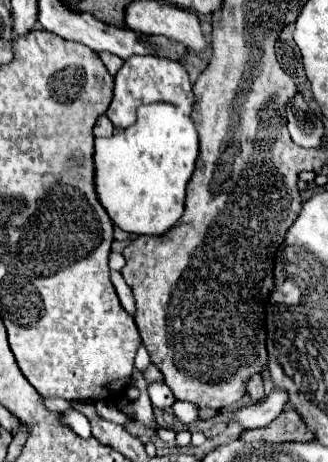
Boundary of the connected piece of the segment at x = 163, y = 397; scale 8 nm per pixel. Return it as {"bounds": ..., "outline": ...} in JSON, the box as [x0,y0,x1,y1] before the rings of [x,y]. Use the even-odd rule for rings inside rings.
{"bounds":[147,381,175,409],"outline":[[[163,381],[147,383],[147,393],[149,393],[153,407],[157,409],[171,409],[171,405],[175,403],[175,397],[171,397],[171,389],[167,389]]]}

